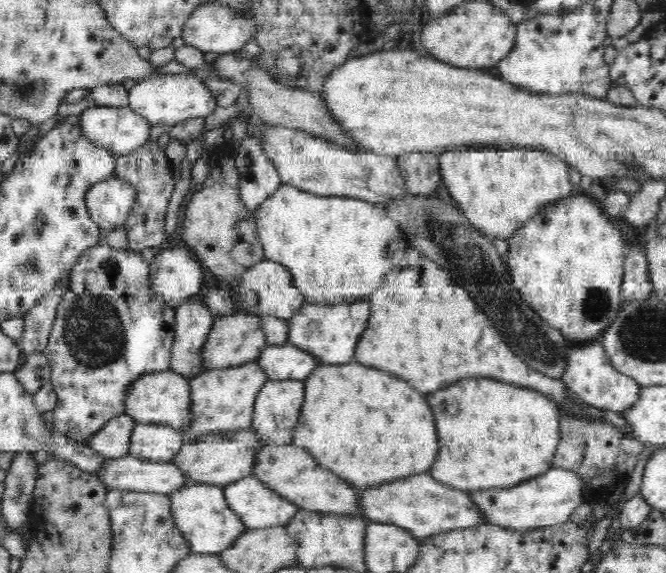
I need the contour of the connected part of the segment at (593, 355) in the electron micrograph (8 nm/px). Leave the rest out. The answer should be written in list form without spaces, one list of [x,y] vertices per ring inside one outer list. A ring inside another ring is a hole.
[[[600,340],[594,344],[588,343],[588,346],[571,348],[566,364],[561,381],[572,392],[575,392],[581,401],[587,402],[590,406],[601,411],[612,411],[623,415],[631,411],[634,404],[638,402],[643,387],[630,375],[626,375],[612,366]]]

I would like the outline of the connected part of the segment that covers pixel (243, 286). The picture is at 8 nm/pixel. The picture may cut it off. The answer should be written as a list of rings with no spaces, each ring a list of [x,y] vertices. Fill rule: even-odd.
[[[264,259],[248,268],[238,286],[240,306],[254,315],[275,316],[288,320],[304,304],[305,296],[294,286],[293,275],[283,264]]]

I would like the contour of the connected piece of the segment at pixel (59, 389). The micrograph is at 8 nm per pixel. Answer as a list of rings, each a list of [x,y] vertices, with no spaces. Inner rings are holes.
[[[100,243],[88,249],[79,258],[76,264],[67,274],[70,284],[66,293],[62,295],[60,304],[57,308],[55,321],[50,333],[50,340],[47,347],[43,350],[44,356],[49,360],[51,366],[51,384],[57,396],[56,406],[53,407],[54,429],[68,436],[74,441],[90,440],[92,436],[99,432],[108,421],[120,415],[124,415],[124,397],[127,388],[137,378],[146,376],[150,373],[160,373],[169,370],[171,348],[175,335],[175,307],[169,306],[162,295],[151,290],[151,268],[141,257],[141,253],[127,249],[115,249],[107,244]]]

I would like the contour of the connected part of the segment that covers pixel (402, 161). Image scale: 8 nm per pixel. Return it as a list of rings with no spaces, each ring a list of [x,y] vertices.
[[[405,153],[397,157],[397,169],[404,178],[406,190],[430,196],[440,184],[440,156],[435,153]]]

